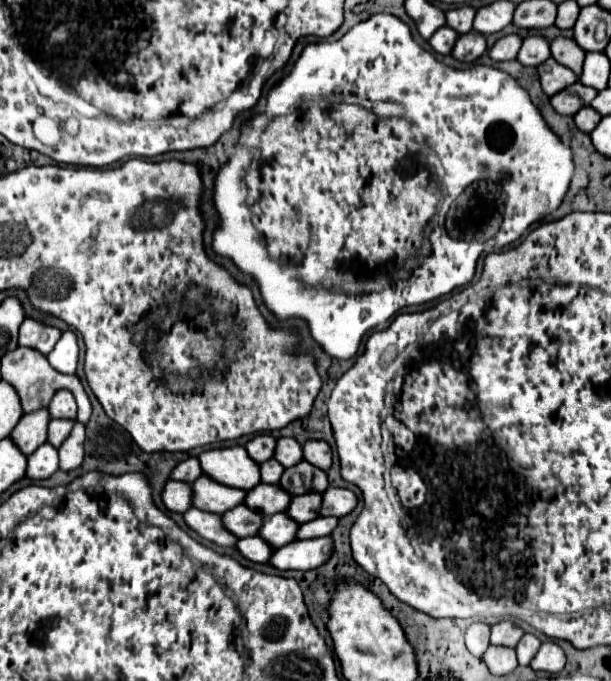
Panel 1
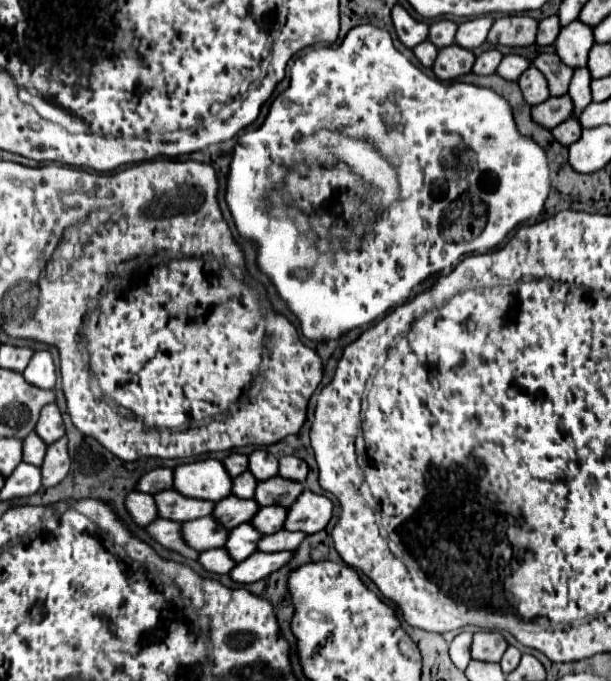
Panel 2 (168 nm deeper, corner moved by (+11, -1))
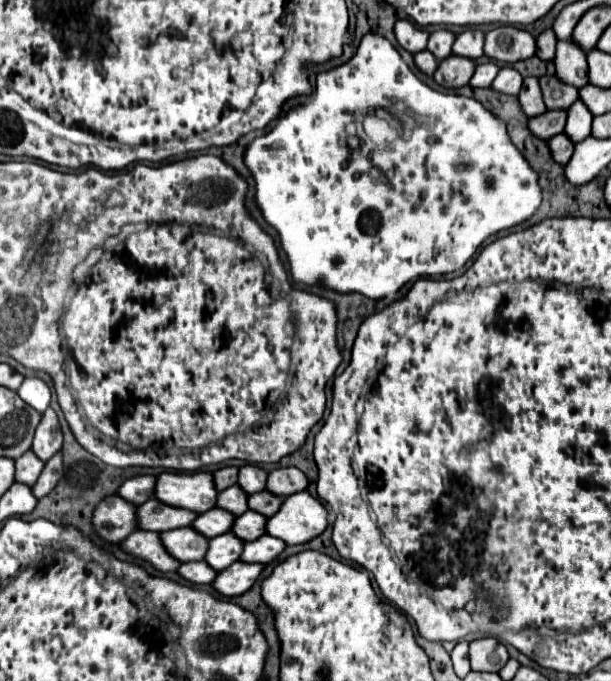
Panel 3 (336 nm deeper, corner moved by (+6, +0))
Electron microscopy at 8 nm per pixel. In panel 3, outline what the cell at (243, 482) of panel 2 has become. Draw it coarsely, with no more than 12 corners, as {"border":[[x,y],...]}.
{"border":[[238,484],[218,494],[218,506],[240,516],[248,496]]}

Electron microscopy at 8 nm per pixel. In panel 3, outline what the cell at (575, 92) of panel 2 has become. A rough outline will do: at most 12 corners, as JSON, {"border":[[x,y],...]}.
{"border":[[576,100],[568,108],[564,132],[580,142],[590,136],[590,110]]}

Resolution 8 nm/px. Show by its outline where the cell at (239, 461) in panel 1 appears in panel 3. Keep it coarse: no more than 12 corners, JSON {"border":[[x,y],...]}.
{"border":[[164,472],[154,496],[208,512],[218,502],[212,472]]}

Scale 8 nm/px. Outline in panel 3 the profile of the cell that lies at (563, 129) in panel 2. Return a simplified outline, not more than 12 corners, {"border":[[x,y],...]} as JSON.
{"border":[[564,132],[552,136],[548,146],[554,160],[566,164],[574,152]]}

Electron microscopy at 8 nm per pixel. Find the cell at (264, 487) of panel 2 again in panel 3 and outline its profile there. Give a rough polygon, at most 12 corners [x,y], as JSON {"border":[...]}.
{"border":[[266,490],[248,496],[248,508],[264,516],[274,516],[280,496],[270,496]]}

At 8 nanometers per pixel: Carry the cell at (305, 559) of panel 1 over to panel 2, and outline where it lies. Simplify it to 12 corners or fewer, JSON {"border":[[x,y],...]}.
{"border":[[289,551],[249,555],[231,569],[235,583],[265,579],[281,569]]}

